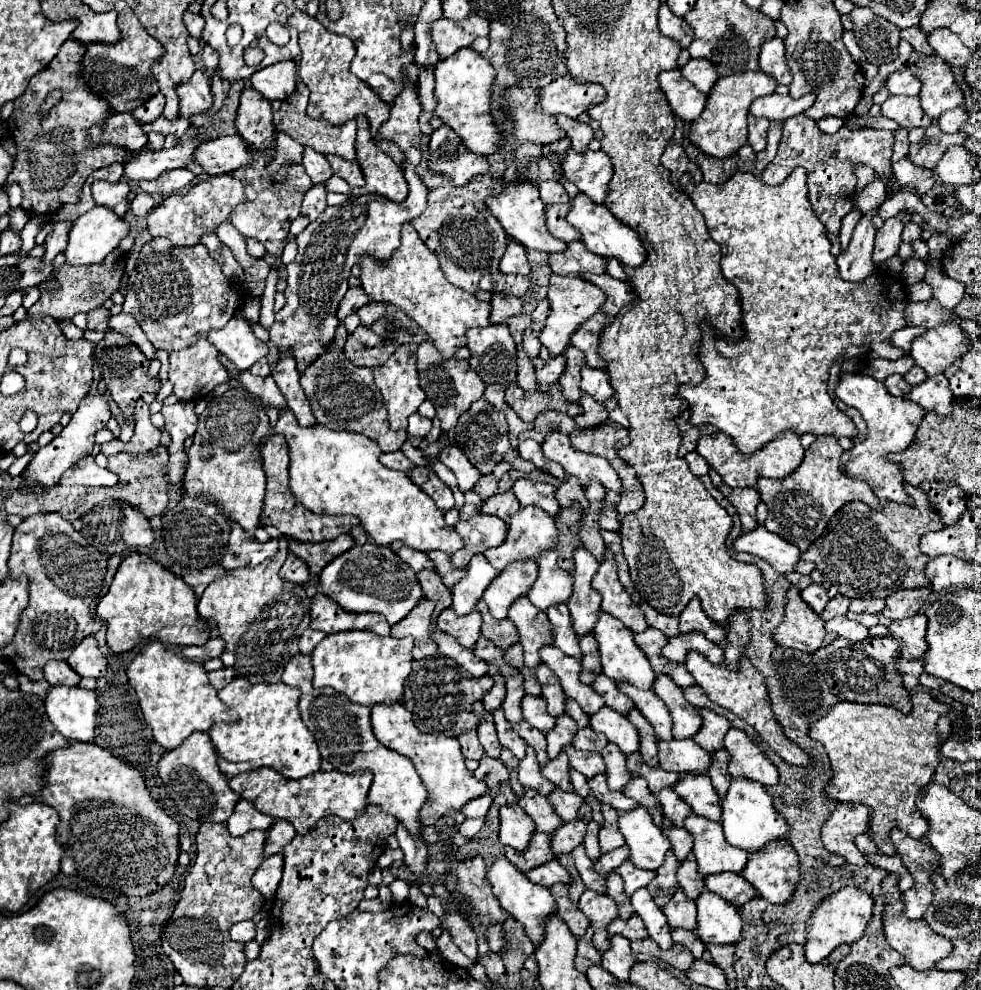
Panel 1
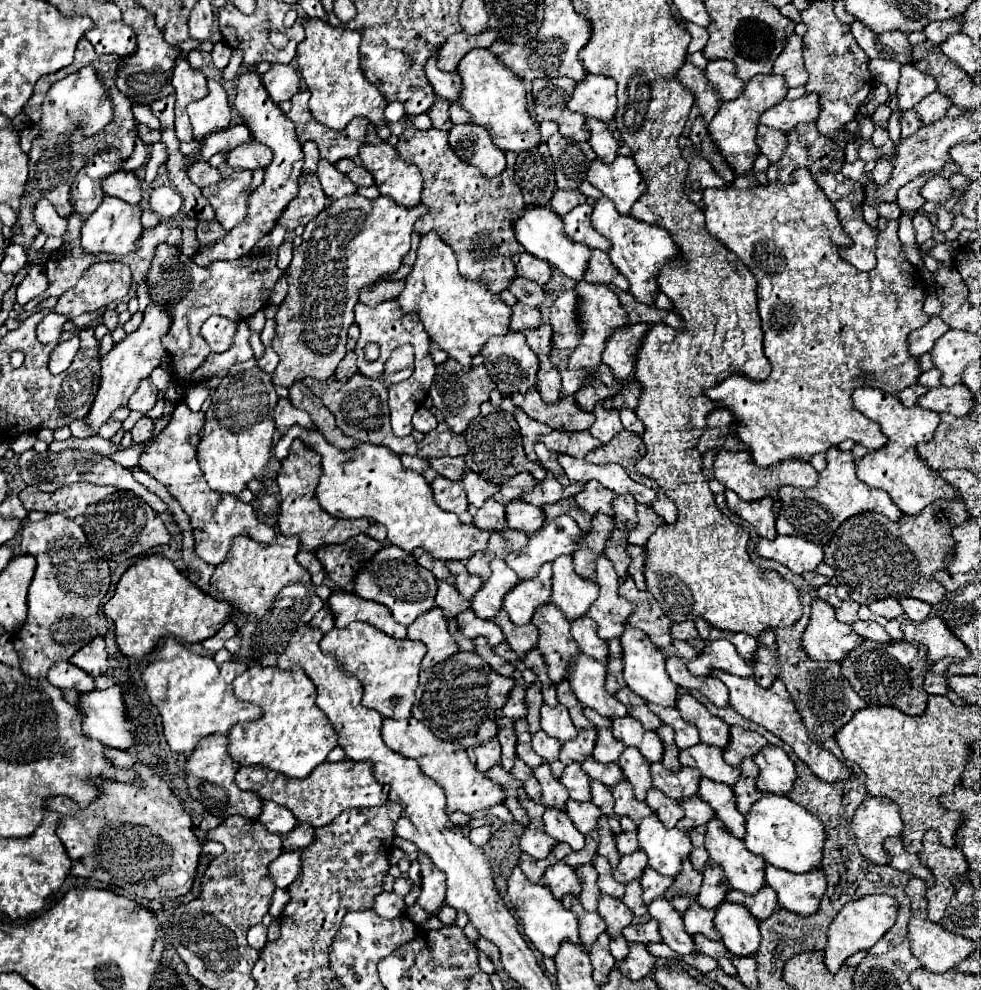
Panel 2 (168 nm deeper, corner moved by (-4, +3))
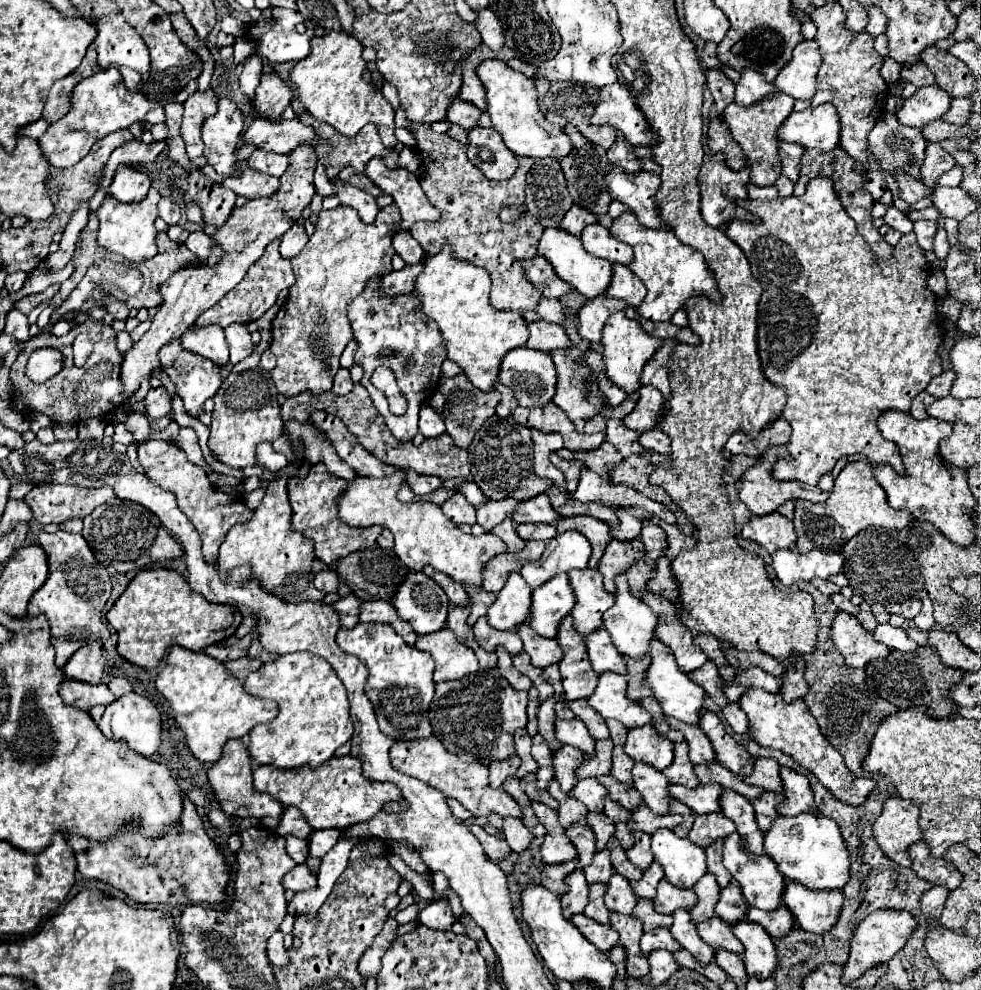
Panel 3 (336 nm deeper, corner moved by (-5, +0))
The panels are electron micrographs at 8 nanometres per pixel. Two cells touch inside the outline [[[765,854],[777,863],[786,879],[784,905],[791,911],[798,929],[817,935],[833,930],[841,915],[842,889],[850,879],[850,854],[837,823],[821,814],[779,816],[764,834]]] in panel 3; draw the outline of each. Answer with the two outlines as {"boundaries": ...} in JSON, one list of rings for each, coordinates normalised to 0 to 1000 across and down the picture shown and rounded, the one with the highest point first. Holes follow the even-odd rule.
{"boundaries":[[[[817,822],[813,825],[794,824],[784,840],[779,842],[780,863],[792,872],[794,880],[805,891],[814,892],[822,899],[858,900],[866,888],[866,863],[853,831],[837,822]]],[[[801,889],[798,910],[808,923],[813,938],[842,944],[857,924],[860,906],[858,900],[822,899],[814,892]]]]}

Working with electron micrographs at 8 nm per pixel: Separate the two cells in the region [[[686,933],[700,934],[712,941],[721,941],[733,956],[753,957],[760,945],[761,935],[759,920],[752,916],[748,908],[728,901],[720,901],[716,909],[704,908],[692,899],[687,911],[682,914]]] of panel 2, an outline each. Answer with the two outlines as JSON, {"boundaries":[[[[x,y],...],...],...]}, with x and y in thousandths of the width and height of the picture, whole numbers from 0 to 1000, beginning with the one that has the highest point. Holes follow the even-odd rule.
{"boundaries":[[[[705,908],[700,920],[695,923],[699,942],[714,943],[723,949],[735,951],[734,944],[731,944],[730,938],[727,937],[727,925],[729,925],[729,918],[718,917],[712,910]]],[[[734,910],[727,925],[727,937],[747,966],[770,965],[776,951],[773,931],[762,917],[742,910]]]]}

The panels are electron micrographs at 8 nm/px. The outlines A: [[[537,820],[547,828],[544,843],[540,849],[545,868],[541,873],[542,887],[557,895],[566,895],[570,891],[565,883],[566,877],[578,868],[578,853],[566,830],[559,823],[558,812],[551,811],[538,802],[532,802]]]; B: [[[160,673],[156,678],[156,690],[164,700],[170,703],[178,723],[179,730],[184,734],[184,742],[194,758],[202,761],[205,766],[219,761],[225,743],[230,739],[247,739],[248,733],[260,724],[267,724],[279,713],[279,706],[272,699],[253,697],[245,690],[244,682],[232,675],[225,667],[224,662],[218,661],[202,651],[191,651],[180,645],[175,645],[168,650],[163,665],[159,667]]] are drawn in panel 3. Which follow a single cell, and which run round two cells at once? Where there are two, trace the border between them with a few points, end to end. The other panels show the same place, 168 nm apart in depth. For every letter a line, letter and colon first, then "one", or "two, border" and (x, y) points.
A: two, border (577, 858), (561, 862), (546, 865)
B: one

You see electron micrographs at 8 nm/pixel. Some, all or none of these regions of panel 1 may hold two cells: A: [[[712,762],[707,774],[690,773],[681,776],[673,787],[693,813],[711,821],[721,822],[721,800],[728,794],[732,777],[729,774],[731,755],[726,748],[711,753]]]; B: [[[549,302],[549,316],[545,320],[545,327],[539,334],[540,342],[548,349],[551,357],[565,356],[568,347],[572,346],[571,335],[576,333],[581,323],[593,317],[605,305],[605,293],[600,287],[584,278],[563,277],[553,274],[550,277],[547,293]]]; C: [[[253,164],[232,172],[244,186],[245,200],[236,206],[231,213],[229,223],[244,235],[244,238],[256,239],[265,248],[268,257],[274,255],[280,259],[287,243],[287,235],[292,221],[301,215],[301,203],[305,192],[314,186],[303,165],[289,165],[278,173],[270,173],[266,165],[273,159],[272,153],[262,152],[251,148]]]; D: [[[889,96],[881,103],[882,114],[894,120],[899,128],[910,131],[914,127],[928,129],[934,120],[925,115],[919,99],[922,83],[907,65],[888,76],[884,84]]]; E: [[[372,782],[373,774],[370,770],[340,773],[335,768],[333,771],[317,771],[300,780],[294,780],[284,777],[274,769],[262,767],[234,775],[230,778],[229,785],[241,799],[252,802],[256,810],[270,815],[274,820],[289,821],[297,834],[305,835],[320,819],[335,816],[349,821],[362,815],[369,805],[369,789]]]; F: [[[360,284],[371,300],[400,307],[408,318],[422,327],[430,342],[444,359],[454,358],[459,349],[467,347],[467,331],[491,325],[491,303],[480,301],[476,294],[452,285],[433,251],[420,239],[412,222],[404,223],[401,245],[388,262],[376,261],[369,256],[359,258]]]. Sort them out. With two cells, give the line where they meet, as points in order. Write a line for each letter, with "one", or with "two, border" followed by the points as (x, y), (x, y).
A: two, border (707, 773), (713, 789), (721, 799)
B: one
C: one
D: two, border (889, 95), (904, 94), (918, 96)
E: one
F: one

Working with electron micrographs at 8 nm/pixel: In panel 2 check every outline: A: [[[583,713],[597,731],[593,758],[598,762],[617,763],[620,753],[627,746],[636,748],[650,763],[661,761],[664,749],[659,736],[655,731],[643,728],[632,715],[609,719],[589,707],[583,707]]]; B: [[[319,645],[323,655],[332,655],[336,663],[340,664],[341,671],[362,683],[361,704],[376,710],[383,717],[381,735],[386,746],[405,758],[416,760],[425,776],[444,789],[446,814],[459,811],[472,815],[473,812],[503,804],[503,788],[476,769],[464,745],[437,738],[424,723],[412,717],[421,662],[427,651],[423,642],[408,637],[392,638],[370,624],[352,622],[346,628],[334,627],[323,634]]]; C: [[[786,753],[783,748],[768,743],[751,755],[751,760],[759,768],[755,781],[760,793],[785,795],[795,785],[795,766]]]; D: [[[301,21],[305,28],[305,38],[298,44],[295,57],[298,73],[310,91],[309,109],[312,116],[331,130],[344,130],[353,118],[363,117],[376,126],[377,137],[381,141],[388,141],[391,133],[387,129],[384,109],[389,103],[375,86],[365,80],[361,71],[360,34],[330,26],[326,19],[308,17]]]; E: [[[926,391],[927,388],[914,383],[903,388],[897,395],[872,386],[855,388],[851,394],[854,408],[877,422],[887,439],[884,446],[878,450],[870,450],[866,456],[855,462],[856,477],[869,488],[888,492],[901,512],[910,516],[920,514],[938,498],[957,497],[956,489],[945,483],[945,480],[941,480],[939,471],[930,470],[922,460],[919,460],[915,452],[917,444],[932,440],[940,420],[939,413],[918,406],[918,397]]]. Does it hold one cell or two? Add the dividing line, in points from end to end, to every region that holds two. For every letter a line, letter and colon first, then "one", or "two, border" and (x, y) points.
A: two, border (611, 719), (611, 733), (625, 746)
B: two, border (383, 717), (394, 717), (397, 719), (411, 717)
C: one
D: one
E: two, border (897, 394), (897, 398), (906, 406), (917, 403)

